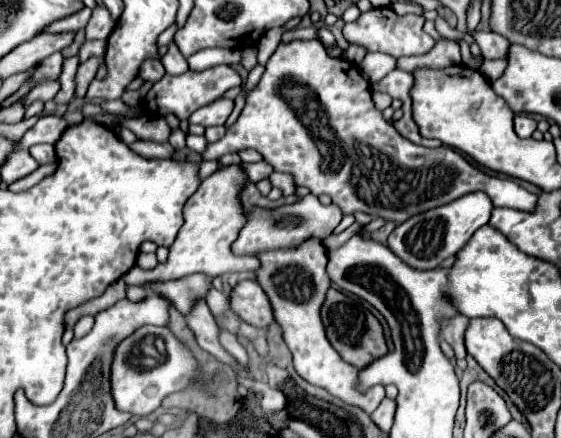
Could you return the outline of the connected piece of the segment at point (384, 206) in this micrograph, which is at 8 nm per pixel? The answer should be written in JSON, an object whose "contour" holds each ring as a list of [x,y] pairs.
{"contour":[[[292,40],[288,44],[278,44],[276,52],[266,62],[264,76],[248,92],[246,106],[238,120],[226,128],[226,136],[222,140],[206,146],[202,160],[220,160],[220,156],[228,152],[240,152],[246,148],[258,150],[274,170],[292,174],[296,184],[306,186],[314,196],[330,196],[344,214],[366,212],[370,216],[388,218],[396,224],[476,190],[486,192],[498,208],[534,212],[538,204],[536,194],[518,186],[514,180],[496,178],[478,170],[454,148],[440,146],[428,150],[396,134],[396,128],[374,108],[368,80],[364,80],[358,68],[346,58],[330,58],[318,40]]]}

